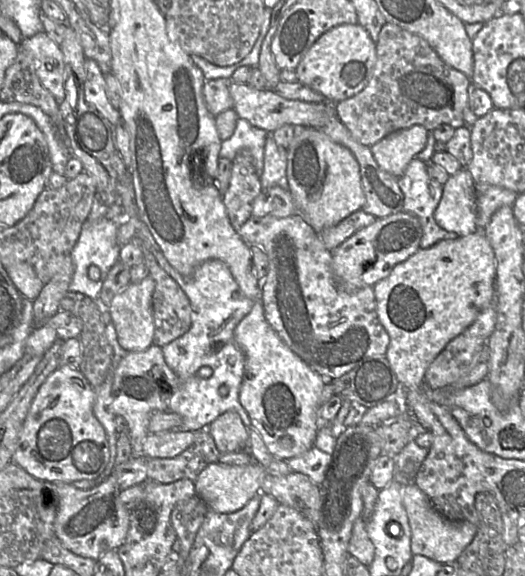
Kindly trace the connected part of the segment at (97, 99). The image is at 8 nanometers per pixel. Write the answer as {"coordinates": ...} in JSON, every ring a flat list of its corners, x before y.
{"coordinates":[[92,59,85,60,86,80,84,84,85,100,95,107,113,126,122,123,118,109,110,103,106,94,105,75]]}

